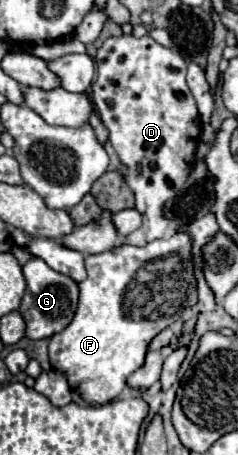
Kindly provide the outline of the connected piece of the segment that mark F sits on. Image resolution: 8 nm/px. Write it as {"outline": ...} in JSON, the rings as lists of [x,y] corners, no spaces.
{"outline":[[[176,232],[176,234],[170,236],[170,238],[154,240],[154,242],[146,244],[146,246],[142,246],[142,248],[136,248],[136,246],[116,246],[116,248],[112,248],[112,250],[108,250],[108,252],[88,256],[88,258],[84,260],[84,264],[86,264],[88,276],[86,276],[86,280],[82,280],[82,282],[78,284],[78,288],[80,288],[80,300],[78,300],[76,314],[74,314],[72,322],[70,322],[62,332],[50,336],[50,340],[48,340],[48,356],[50,356],[50,366],[52,366],[54,370],[62,372],[62,374],[68,378],[70,390],[76,392],[84,402],[88,402],[88,404],[106,404],[106,402],[118,398],[118,394],[120,394],[120,392],[124,390],[124,386],[126,386],[128,376],[144,364],[144,354],[146,354],[146,350],[148,350],[150,340],[152,340],[158,332],[162,332],[164,328],[168,328],[172,322],[180,320],[182,308],[196,304],[196,280],[194,280],[194,272],[192,272],[192,264],[190,264],[190,238],[188,238],[186,232]]]}

